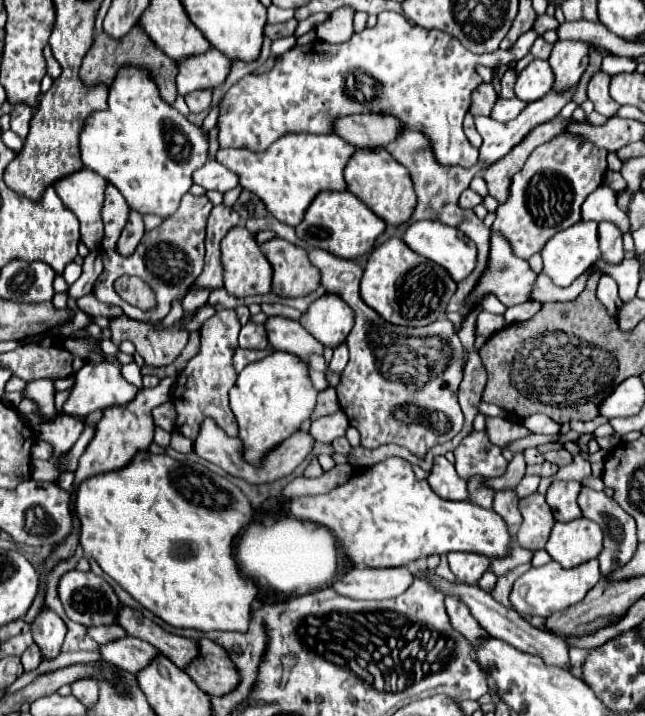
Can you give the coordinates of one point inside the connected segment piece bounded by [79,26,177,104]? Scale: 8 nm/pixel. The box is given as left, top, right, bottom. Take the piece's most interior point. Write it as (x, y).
(100, 66)

